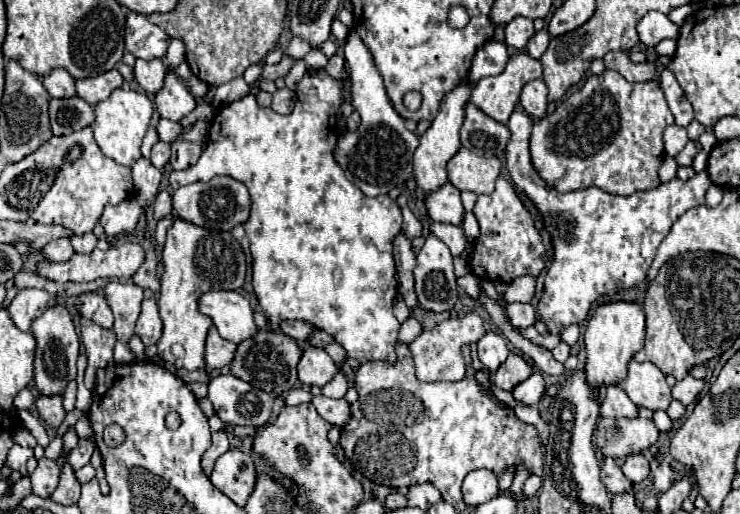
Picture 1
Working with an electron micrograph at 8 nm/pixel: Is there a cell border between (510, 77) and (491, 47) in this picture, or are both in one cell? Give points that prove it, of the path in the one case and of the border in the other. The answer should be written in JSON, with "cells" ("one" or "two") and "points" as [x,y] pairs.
{"cells":"two","points":[[474,83],[479,82],[483,78],[501,74],[507,67],[511,53]]}

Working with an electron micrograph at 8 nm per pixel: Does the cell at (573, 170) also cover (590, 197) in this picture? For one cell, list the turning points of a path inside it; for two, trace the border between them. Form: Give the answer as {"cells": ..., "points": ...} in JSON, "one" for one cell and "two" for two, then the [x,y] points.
{"cells":"two","points":[[534,166],[539,176],[551,188],[560,193],[576,192],[585,188],[597,187],[609,194],[630,196]]}

